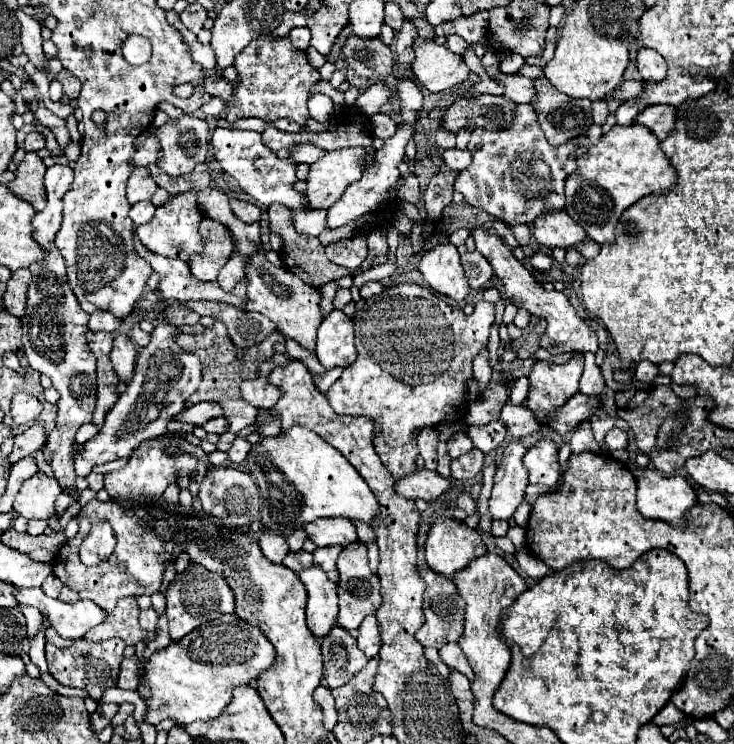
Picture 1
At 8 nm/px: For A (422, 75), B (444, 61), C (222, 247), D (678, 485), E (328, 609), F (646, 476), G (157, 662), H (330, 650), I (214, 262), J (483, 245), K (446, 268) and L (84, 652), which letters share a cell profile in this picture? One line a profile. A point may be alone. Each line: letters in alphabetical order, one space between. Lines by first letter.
A B
C I
D F
E
G
H
J
K
L

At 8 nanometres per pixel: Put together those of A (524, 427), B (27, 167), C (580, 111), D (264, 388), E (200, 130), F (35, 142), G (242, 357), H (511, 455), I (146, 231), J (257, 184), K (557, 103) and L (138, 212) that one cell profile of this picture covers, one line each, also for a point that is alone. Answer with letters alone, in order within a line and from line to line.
A
B
C K
D
E
F
G
H
I
J
L

